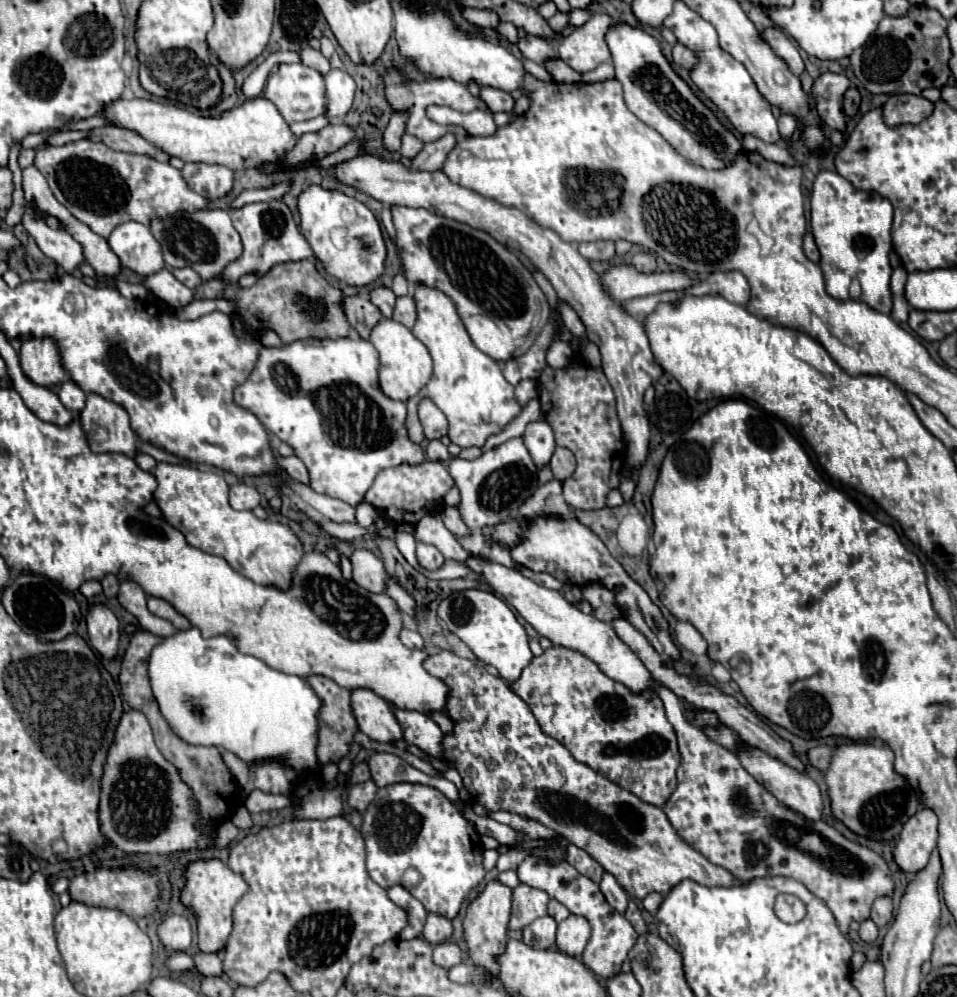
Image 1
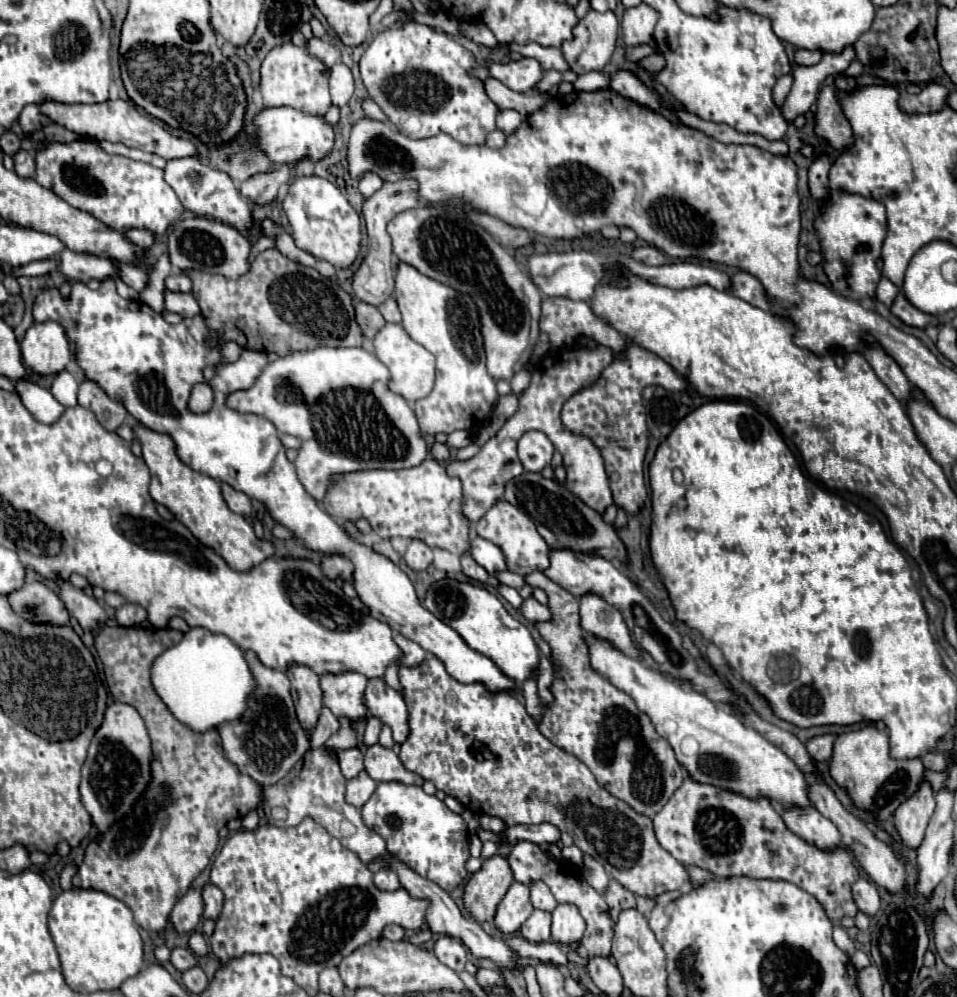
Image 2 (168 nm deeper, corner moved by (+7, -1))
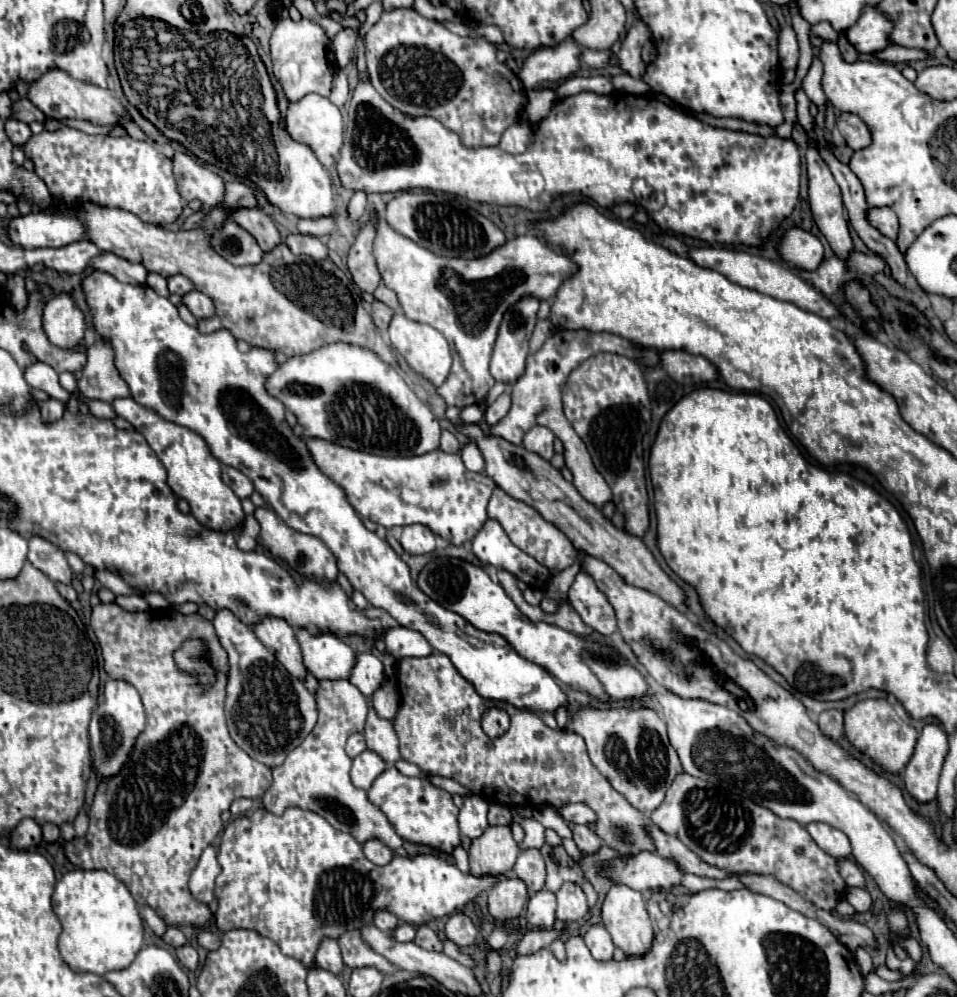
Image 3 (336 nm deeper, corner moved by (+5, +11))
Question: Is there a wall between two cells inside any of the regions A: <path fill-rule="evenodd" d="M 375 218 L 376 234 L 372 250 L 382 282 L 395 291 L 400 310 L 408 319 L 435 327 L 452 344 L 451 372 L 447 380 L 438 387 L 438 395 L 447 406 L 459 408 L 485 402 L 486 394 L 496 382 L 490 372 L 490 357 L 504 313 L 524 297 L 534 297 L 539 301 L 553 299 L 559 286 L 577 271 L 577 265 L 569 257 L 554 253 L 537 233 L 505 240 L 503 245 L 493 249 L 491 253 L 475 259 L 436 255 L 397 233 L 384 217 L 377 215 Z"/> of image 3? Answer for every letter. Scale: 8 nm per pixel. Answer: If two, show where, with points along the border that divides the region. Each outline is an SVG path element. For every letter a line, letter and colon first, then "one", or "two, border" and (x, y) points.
A: one

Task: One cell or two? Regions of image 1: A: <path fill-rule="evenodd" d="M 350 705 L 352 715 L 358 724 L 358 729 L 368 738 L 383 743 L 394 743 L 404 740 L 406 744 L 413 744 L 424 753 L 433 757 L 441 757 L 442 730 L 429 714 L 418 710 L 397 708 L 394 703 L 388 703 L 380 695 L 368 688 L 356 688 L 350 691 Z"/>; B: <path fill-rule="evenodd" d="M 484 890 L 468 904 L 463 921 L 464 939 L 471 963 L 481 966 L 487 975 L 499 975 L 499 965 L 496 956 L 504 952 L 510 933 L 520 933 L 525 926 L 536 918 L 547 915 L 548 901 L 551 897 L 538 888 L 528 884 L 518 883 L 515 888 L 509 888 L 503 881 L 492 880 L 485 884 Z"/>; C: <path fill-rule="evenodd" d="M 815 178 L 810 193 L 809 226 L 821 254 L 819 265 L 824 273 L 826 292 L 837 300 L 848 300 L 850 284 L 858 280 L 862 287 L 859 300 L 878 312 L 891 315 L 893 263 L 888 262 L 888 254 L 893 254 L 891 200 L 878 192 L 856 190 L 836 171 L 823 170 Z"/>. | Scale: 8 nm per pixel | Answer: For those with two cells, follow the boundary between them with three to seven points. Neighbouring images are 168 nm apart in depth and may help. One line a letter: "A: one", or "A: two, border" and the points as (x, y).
A: two, border (389, 703), (389, 709), (399, 725), (403, 738)
B: two, border (513, 889), (507, 924), (510, 932)
C: one

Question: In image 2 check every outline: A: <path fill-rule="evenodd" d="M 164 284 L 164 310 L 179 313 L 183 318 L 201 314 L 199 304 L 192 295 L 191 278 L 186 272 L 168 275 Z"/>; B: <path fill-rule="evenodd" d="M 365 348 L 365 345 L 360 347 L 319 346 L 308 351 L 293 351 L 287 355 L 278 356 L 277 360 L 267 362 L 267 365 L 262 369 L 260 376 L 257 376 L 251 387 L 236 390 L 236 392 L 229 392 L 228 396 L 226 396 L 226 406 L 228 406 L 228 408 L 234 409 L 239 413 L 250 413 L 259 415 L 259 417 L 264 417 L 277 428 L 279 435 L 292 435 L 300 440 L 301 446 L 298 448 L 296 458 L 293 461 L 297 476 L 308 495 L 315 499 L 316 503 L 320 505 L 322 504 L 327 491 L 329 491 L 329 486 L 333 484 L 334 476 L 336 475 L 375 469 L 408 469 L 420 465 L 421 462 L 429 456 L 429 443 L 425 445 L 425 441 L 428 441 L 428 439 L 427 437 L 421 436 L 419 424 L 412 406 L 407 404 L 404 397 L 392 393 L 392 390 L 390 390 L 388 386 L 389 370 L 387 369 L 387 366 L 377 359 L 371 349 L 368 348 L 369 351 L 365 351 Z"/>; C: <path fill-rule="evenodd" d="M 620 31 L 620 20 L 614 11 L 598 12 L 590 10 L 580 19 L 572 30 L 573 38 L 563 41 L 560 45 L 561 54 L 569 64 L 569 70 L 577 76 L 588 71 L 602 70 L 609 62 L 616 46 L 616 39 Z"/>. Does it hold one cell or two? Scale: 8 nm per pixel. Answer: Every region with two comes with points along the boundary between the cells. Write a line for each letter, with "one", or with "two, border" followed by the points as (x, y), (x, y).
A: two, border (166, 288), (173, 291), (191, 292)
B: one
C: one

